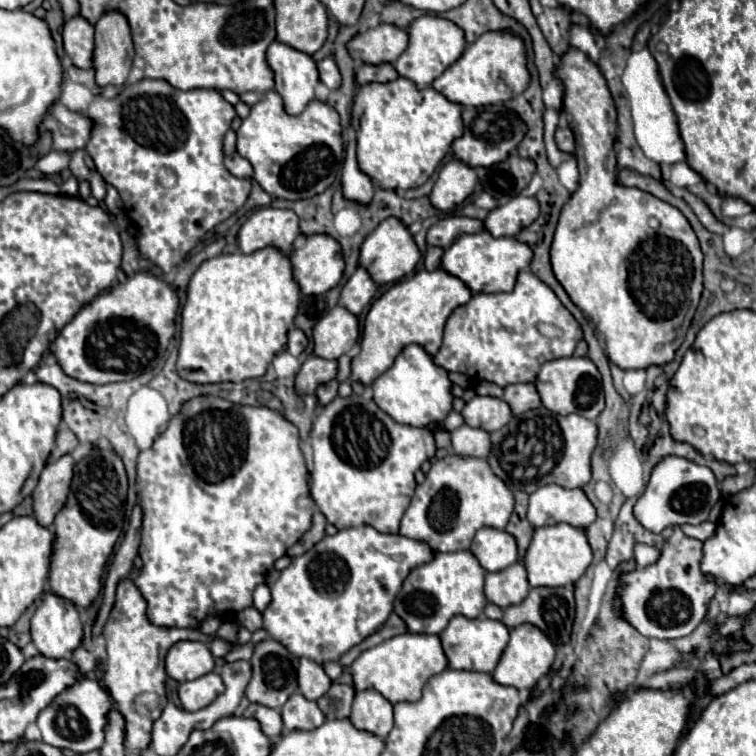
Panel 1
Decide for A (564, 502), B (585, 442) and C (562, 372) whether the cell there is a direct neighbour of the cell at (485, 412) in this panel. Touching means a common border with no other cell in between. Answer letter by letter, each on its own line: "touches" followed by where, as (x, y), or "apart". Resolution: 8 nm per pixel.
A: apart
B: touches (502, 426)
C: apart

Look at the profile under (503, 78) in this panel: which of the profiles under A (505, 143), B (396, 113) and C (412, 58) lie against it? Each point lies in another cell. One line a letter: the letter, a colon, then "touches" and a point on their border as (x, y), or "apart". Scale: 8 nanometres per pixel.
A: touches (484, 105)
B: touches (446, 97)
C: touches (450, 65)

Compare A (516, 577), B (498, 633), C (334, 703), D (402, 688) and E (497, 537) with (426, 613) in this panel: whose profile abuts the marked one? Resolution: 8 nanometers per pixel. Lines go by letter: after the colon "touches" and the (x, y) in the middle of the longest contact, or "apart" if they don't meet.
A: touches (483, 588)
B: touches (464, 616)
C: apart
D: touches (423, 632)
E: touches (478, 560)

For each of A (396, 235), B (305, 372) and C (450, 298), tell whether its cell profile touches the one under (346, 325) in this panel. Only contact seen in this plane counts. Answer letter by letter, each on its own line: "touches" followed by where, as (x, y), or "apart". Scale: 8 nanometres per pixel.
A: apart
B: touches (325, 358)
C: touches (360, 335)

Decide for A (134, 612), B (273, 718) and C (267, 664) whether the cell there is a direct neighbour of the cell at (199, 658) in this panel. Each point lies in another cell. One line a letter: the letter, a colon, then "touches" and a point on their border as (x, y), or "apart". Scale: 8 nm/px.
A: touches (172, 645)
B: apart
C: apart

